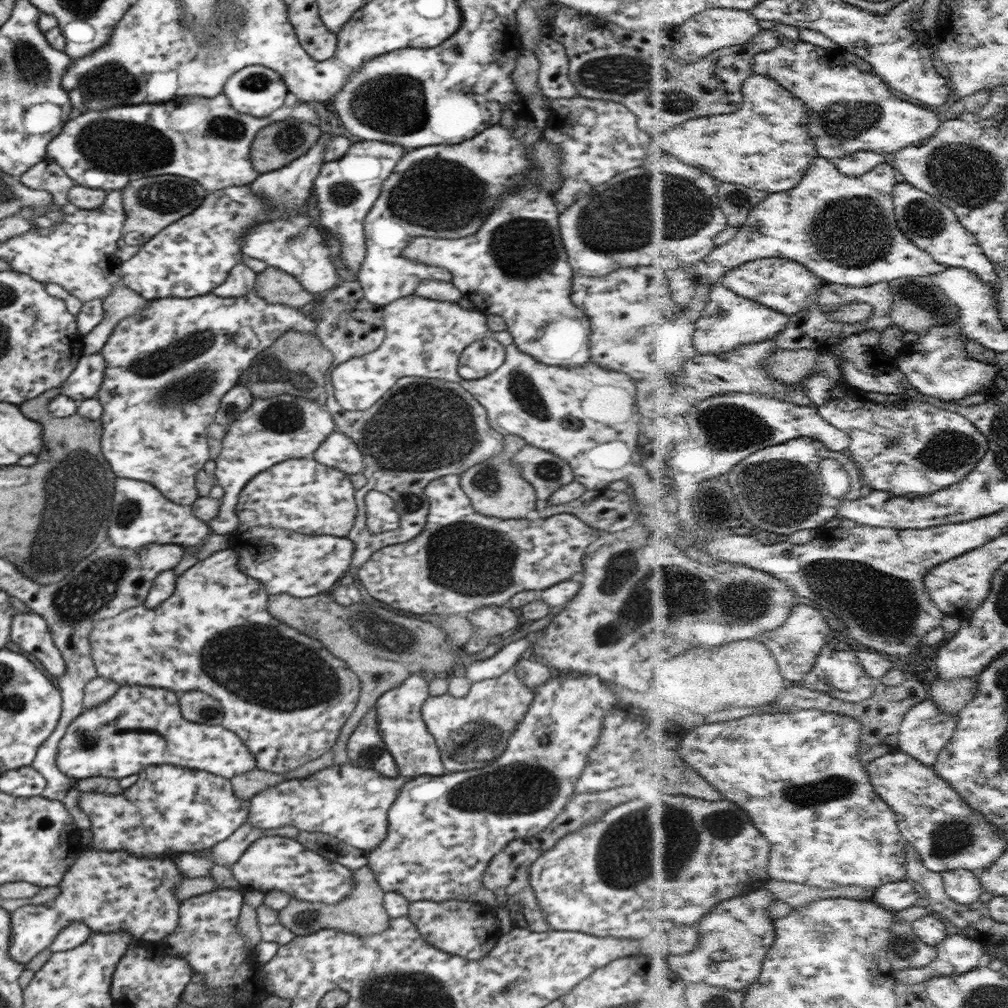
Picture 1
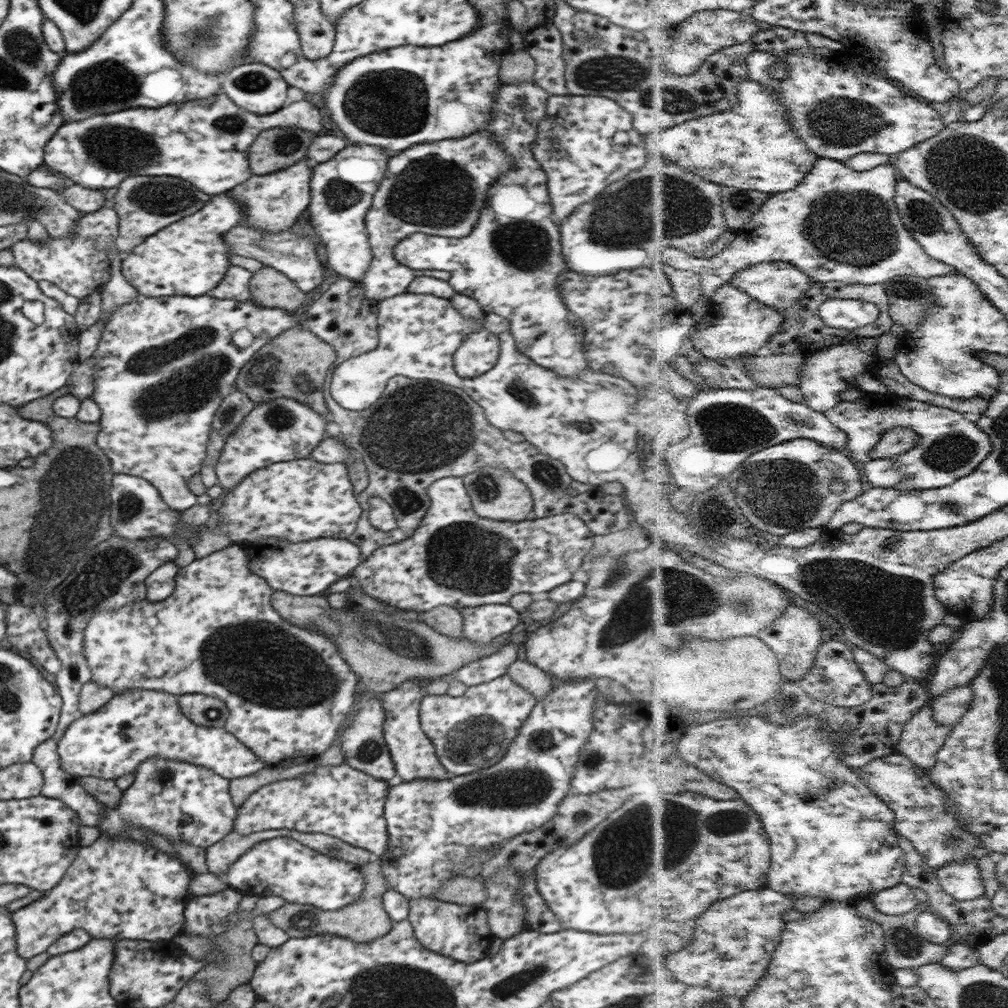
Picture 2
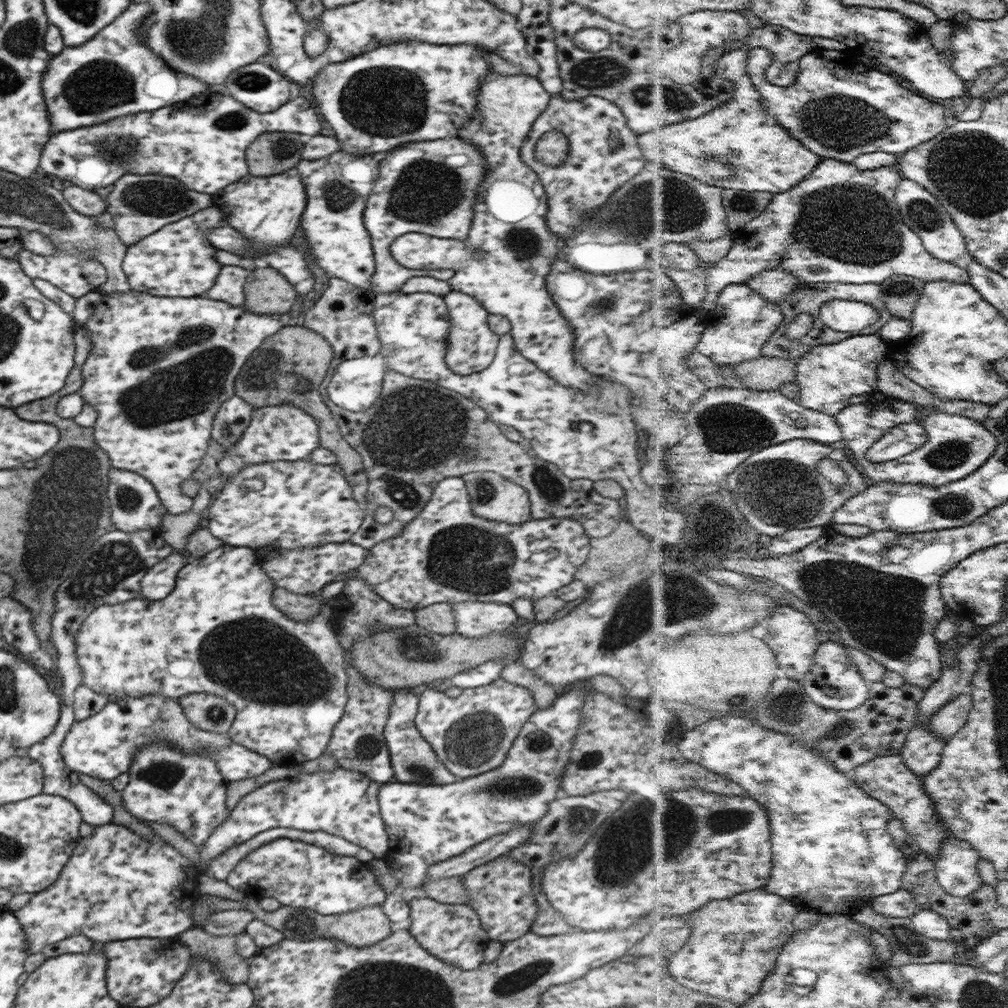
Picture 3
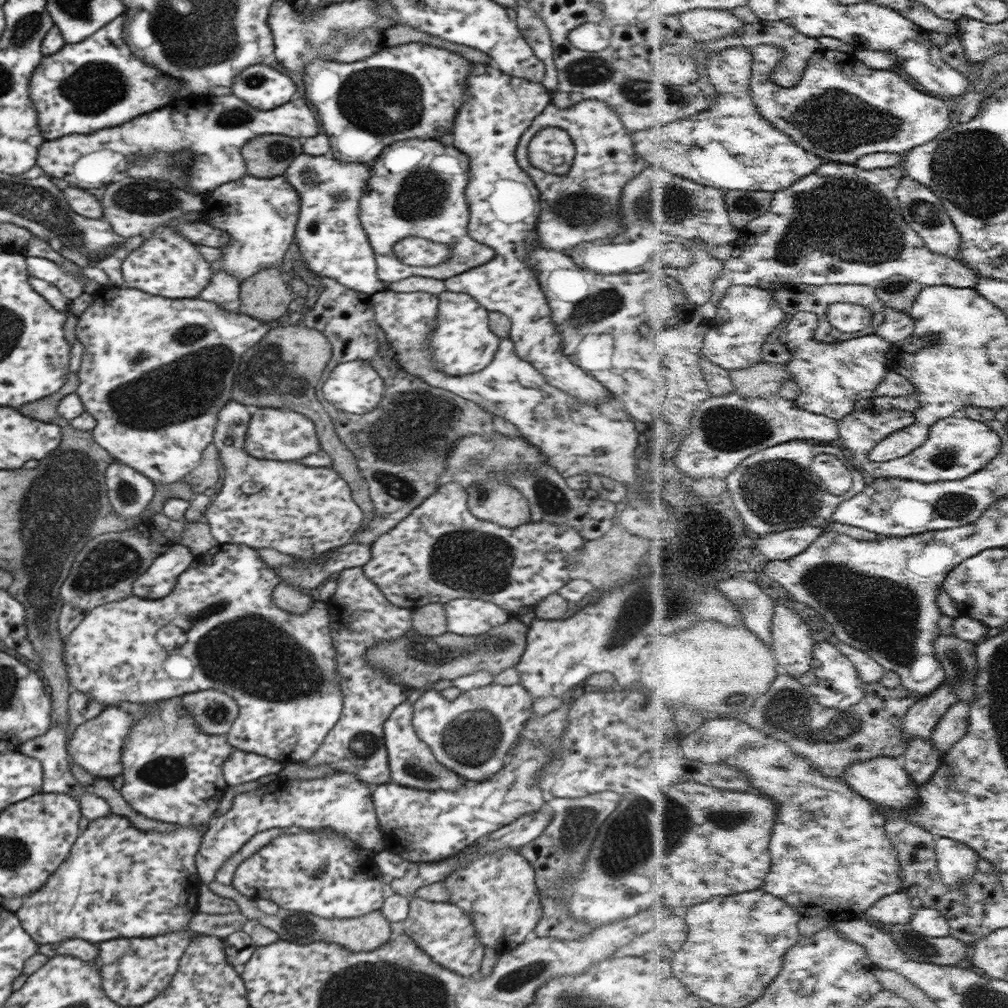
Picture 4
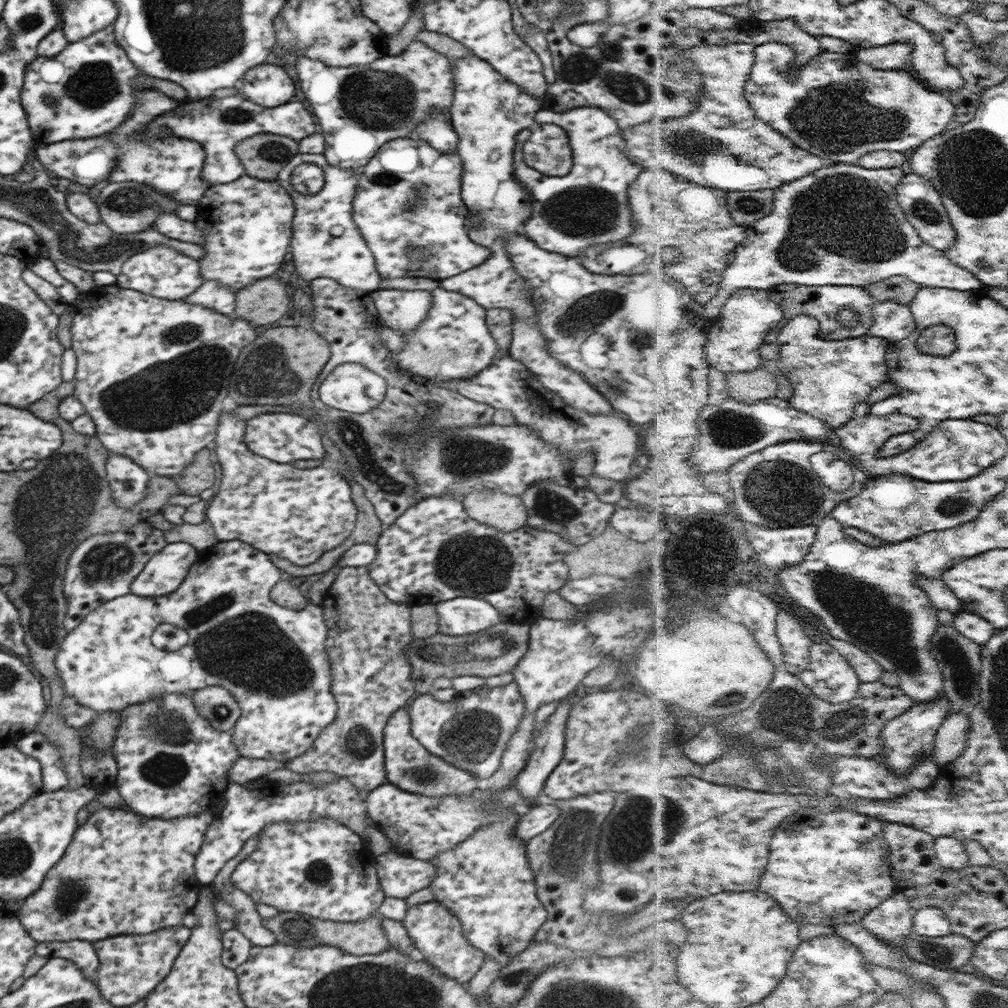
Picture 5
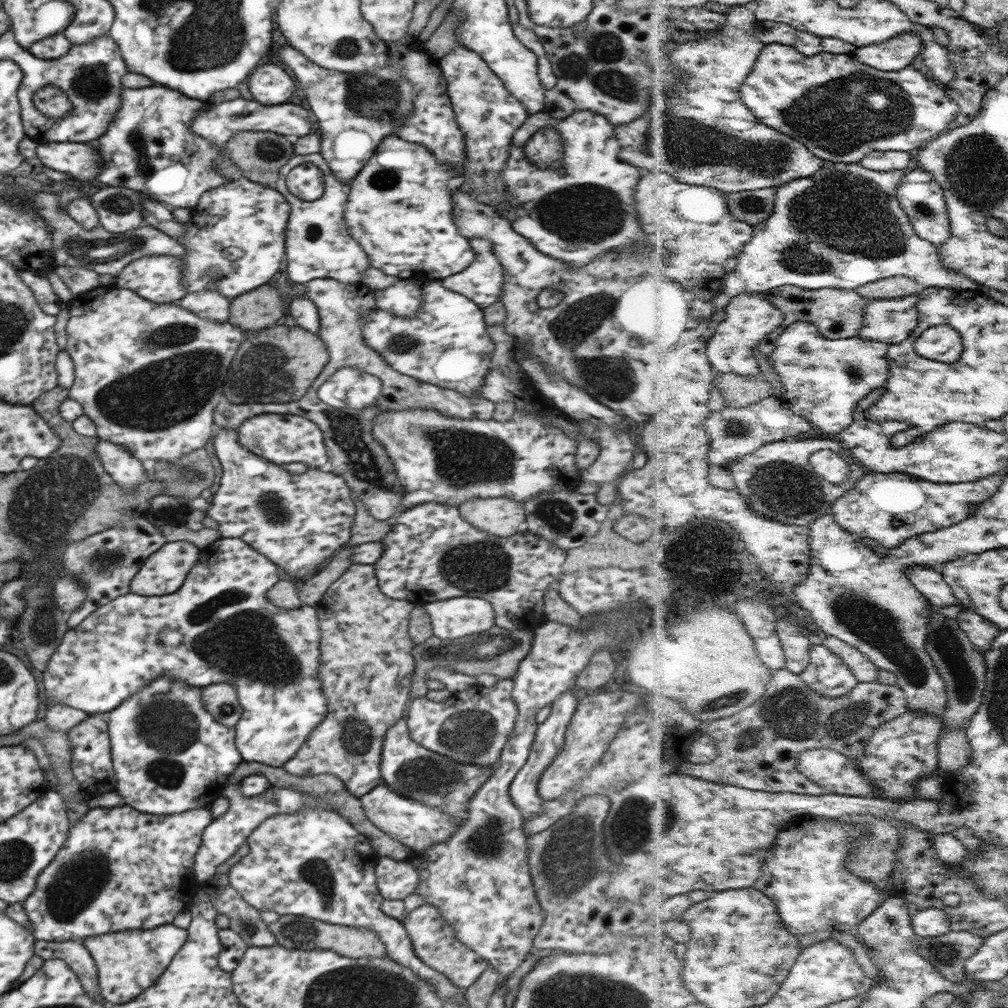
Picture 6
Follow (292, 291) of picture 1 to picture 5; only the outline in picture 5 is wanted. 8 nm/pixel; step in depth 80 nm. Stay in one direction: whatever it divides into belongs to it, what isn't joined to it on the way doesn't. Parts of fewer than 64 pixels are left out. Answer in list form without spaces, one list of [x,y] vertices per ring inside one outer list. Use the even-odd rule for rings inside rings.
[[[275,274],[260,278],[255,282],[235,292],[234,309],[231,314],[234,318],[242,318],[253,326],[263,326],[279,320],[290,308],[290,297],[287,297],[283,285],[277,281]]]

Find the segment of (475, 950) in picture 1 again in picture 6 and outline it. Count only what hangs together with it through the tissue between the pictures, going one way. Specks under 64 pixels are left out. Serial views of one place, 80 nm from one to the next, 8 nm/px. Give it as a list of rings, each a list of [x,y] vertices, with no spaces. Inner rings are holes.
[[[423,904],[409,912],[400,922],[411,941],[415,956],[429,968],[443,973],[455,986],[464,990],[471,986],[475,979],[485,970],[487,962],[478,958],[477,953],[461,944],[454,935],[450,924],[447,924],[430,904]]]

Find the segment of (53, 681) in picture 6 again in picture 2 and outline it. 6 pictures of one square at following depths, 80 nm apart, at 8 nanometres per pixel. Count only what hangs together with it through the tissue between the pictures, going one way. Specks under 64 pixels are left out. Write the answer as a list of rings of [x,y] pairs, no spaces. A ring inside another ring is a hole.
[[[229,544],[203,558],[193,559],[189,564],[179,568],[174,576],[173,592],[165,600],[151,603],[147,599],[143,599],[137,603],[129,603],[127,606],[117,608],[115,612],[101,612],[100,610],[95,612],[83,630],[82,653],[87,667],[91,670],[90,682],[108,688],[114,694],[141,688],[177,696],[201,693],[222,700],[229,711],[223,728],[251,753],[258,756],[264,762],[264,766],[287,768],[310,762],[315,757],[321,756],[332,742],[336,741],[336,735],[342,722],[353,709],[354,688],[358,680],[341,658],[335,644],[326,637],[325,633],[319,632],[318,629],[293,626],[275,613],[269,602],[271,588],[267,586],[267,582],[263,582],[263,578],[259,578],[247,570],[247,562],[248,554],[245,552],[244,546]]]

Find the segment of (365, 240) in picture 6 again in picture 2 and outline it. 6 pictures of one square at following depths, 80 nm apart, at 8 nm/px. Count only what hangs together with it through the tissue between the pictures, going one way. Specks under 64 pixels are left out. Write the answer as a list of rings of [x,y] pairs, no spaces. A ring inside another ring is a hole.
[[[475,131],[457,140],[415,144],[397,154],[394,152],[387,160],[387,170],[364,216],[364,229],[372,254],[367,271],[359,279],[364,295],[377,302],[407,293],[411,279],[420,276],[447,281],[448,272],[413,271],[399,264],[392,255],[394,246],[413,233],[446,240],[466,237],[481,207],[487,204],[491,186],[513,166],[511,157],[493,141],[491,133],[487,131]]]

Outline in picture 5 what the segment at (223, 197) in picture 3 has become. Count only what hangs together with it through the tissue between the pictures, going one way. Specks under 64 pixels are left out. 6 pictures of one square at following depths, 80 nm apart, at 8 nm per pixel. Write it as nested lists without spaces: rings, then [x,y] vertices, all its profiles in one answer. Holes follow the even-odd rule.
[[[243,174],[231,182],[208,187],[195,206],[196,217],[192,223],[203,237],[202,243],[197,244],[204,252],[203,258],[198,259],[203,282],[213,279],[236,292],[276,272],[288,252],[294,213],[293,198],[279,186],[277,180],[257,180]]]

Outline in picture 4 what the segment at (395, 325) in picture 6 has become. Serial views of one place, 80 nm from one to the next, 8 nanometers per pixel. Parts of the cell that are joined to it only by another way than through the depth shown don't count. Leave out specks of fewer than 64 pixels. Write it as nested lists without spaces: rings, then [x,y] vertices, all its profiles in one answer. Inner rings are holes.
[[[441,291],[438,295],[435,326],[428,336],[430,364],[447,376],[478,373],[491,359],[500,340],[488,327],[488,311],[481,308],[469,295]]]

